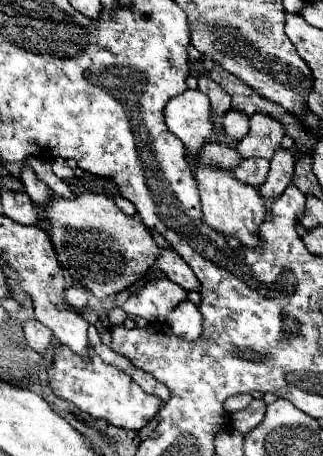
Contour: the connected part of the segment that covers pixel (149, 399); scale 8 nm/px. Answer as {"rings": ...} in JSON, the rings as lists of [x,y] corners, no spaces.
{"rings":[[[56,345],[54,359],[48,365],[48,385],[52,387],[56,397],[74,403],[82,413],[88,413],[94,419],[106,419],[110,421],[110,425],[122,429],[142,429],[148,421],[156,417],[162,405],[158,397],[142,391],[142,387],[136,385],[130,375],[104,363],[92,347],[88,347],[88,361],[84,361],[66,345]]]}

